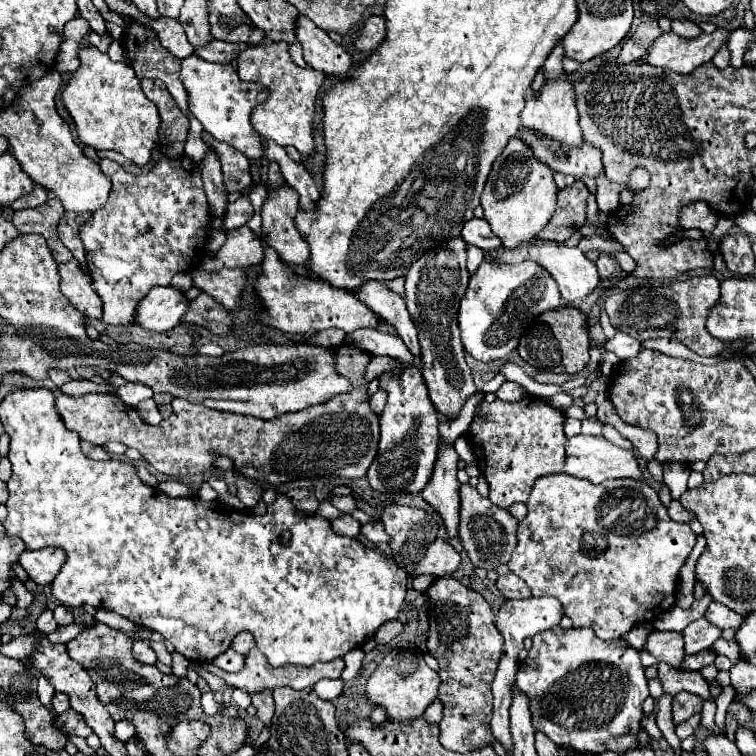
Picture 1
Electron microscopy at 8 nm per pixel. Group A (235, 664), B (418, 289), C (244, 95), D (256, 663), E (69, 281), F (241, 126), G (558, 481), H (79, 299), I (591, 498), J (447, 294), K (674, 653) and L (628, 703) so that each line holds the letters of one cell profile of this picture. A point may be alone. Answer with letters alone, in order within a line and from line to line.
A
B J
C F
D
E H
G I
K
L

